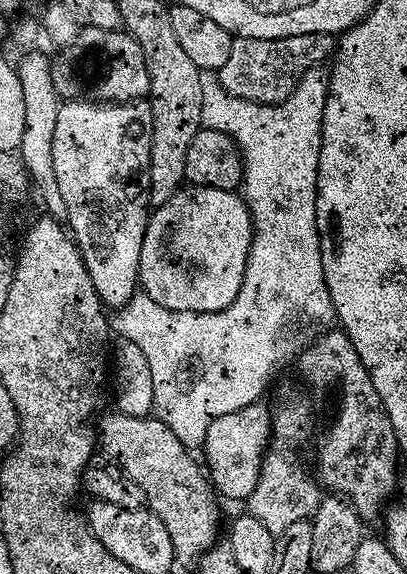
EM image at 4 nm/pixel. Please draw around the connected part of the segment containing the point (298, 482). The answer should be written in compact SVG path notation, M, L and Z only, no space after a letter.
M269 450L264 453L260 467L260 477L246 501L247 515L258 518L272 536L280 536L293 522L312 518L319 508L322 499L322 488L311 475L304 473L300 464L292 461L288 452Z

